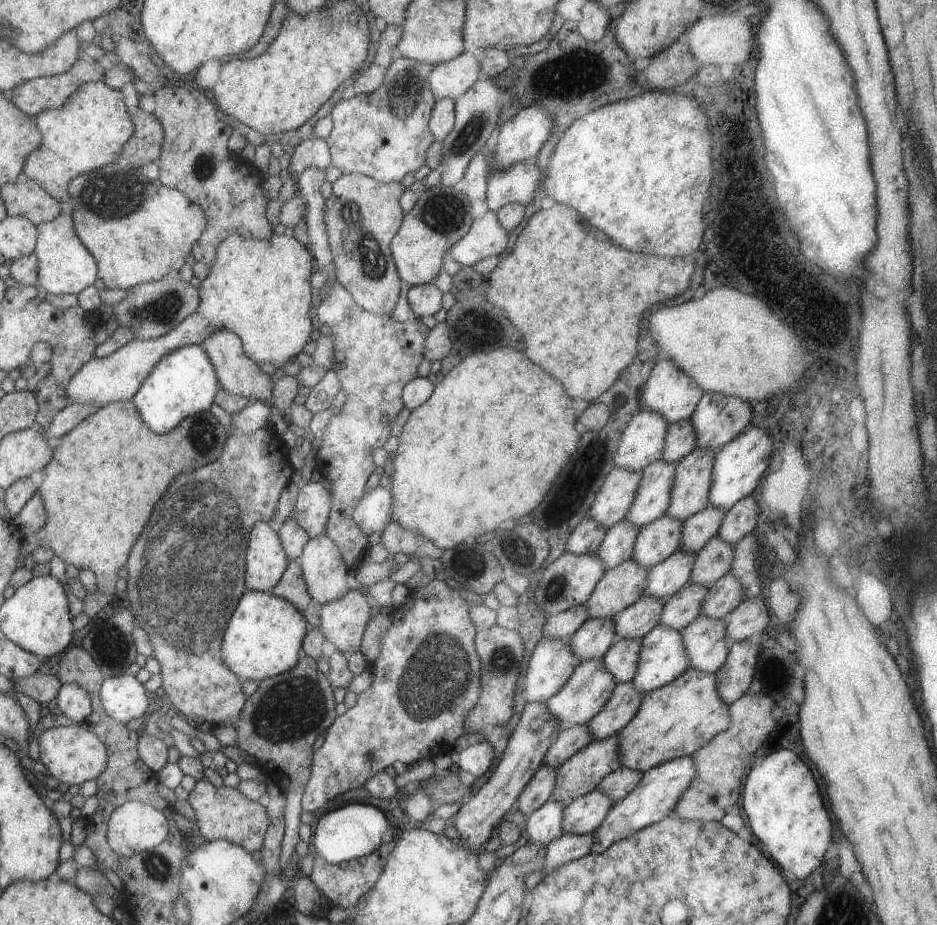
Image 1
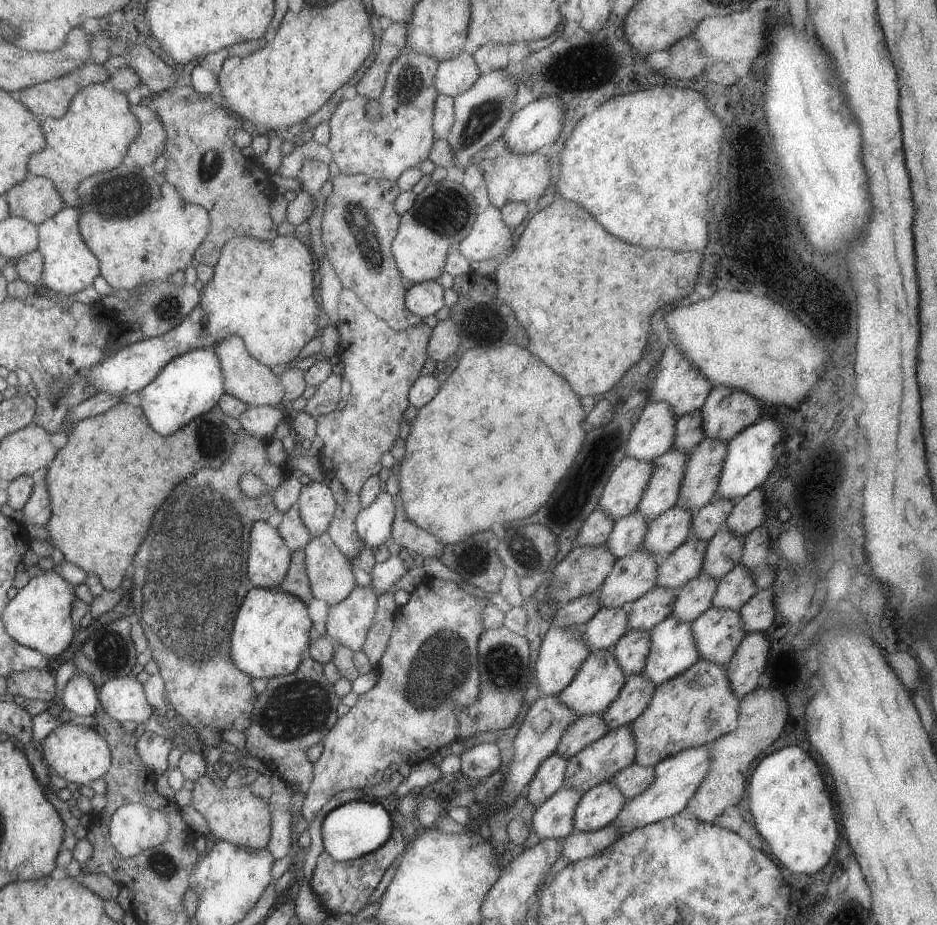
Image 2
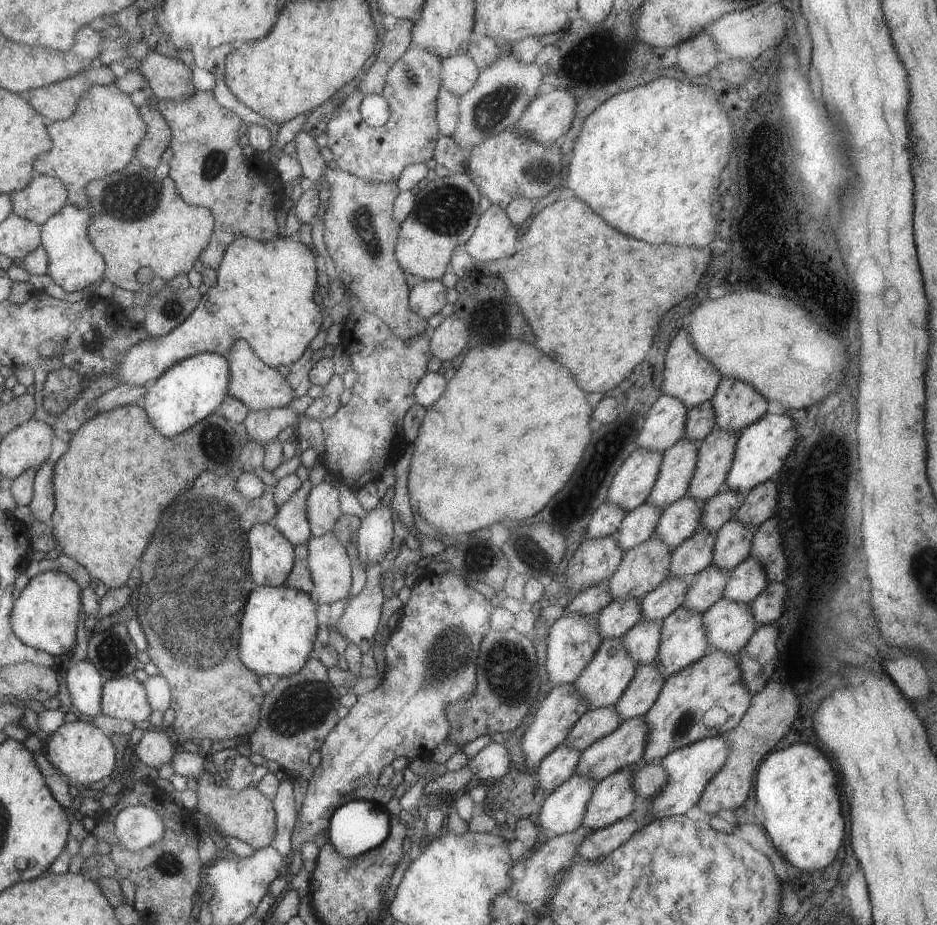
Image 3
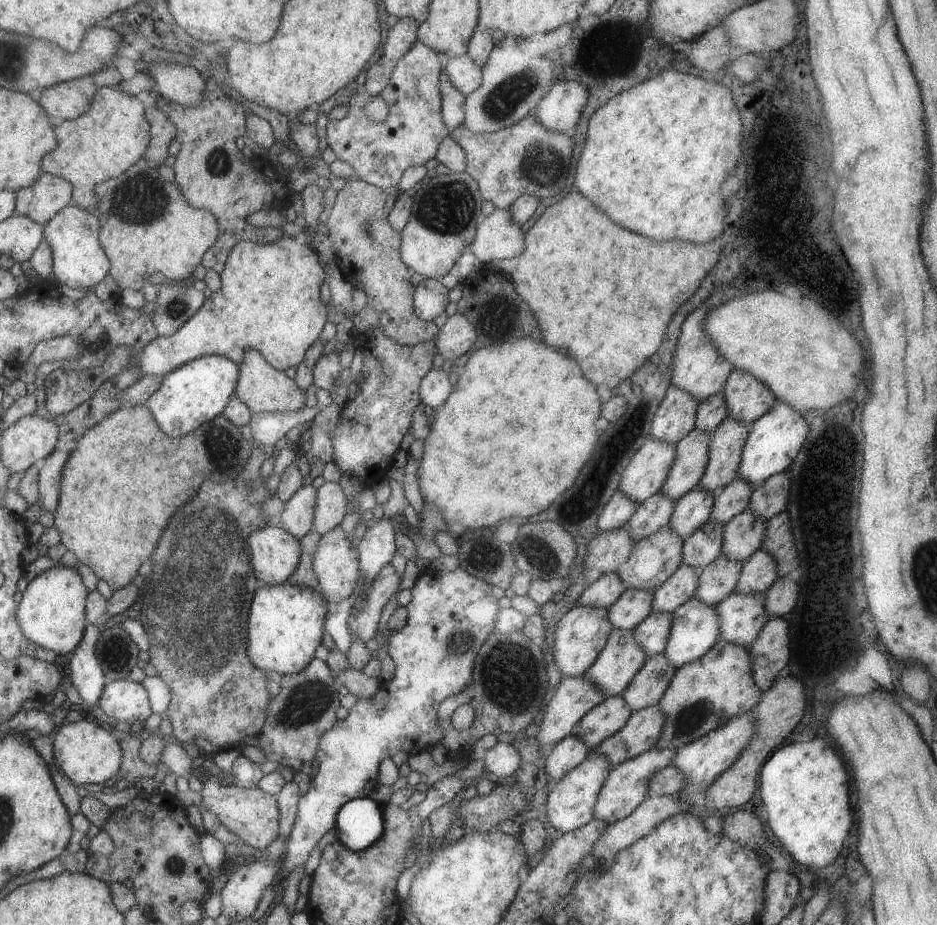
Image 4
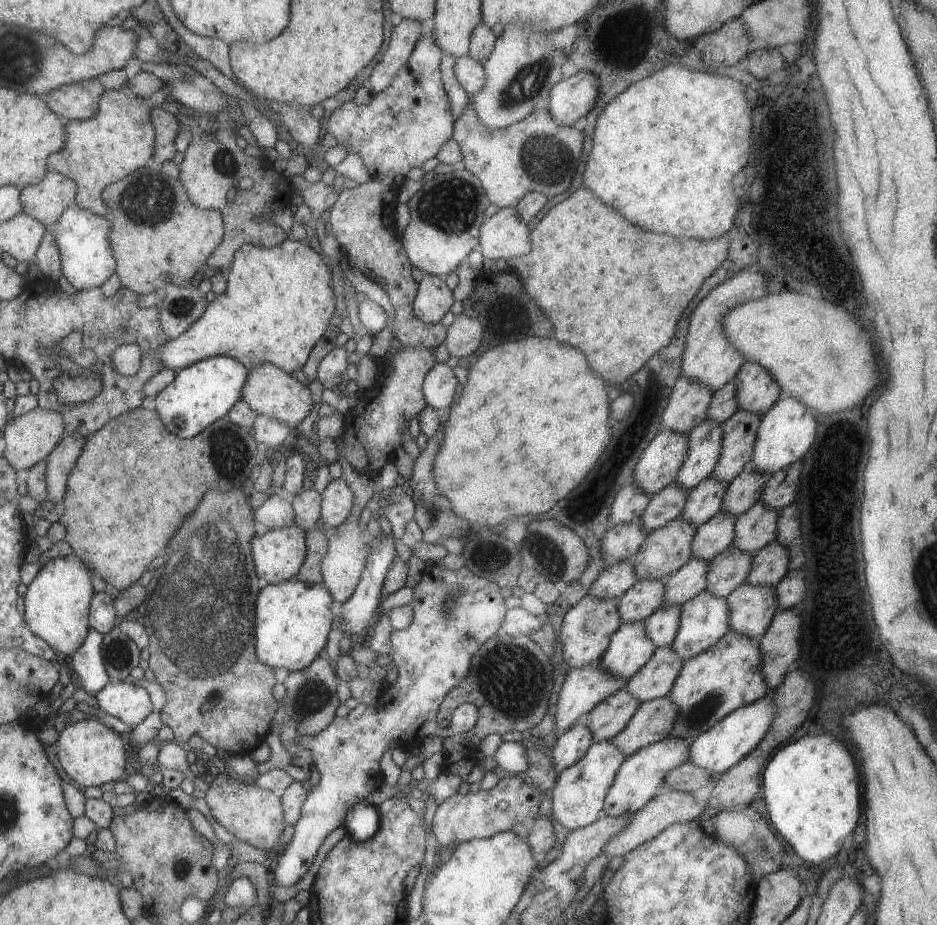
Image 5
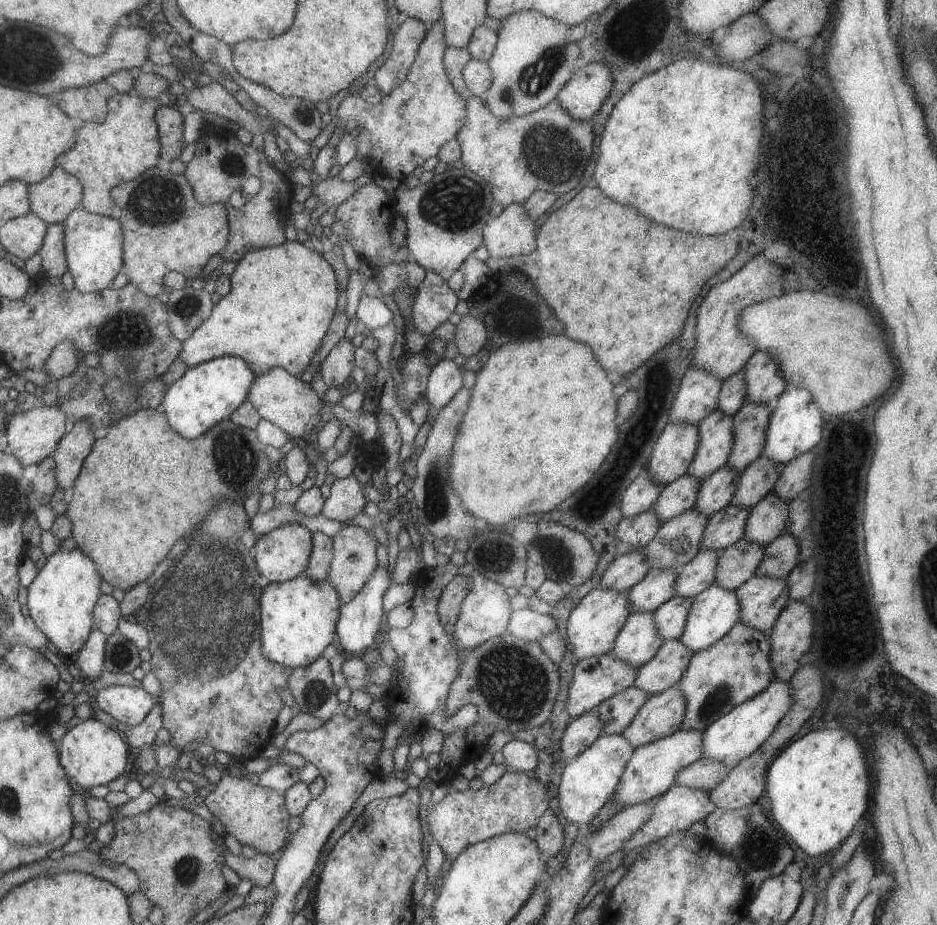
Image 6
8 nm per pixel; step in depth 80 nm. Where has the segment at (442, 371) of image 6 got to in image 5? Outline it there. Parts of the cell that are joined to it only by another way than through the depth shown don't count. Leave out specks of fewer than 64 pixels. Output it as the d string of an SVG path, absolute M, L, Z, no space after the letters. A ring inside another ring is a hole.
M435 363L425 375L422 382L422 393L427 405L435 410L447 408L454 402L457 379L453 369L446 363Z

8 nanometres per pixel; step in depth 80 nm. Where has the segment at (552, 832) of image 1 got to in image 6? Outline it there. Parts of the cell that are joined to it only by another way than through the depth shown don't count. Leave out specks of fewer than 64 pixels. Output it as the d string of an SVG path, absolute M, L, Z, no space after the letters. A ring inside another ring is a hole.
M601 734L583 752L569 760L558 784L558 806L563 817L576 826L587 824L611 798L633 752L632 744L621 734Z

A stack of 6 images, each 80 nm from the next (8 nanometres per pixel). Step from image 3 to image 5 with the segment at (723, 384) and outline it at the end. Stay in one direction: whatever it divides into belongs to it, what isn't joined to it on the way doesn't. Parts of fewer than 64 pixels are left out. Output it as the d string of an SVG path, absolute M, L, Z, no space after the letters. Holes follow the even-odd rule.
M745 361L731 381L734 382L738 409L759 416L782 395L769 371L757 361Z

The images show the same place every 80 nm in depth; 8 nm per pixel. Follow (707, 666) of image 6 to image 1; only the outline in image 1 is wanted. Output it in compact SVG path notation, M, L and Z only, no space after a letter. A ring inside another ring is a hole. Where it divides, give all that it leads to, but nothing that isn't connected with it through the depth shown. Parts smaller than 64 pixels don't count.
M693 668L686 669L673 682L645 693L643 698L641 698L637 713L617 734L617 750L621 754L621 766L629 768L629 770L645 773L653 766L659 766L659 764L683 758L683 756L691 756L693 752L696 752L709 742L715 734L719 734L719 732L729 728L727 706L717 696L715 676L713 674L701 674L701 672L693 670Z

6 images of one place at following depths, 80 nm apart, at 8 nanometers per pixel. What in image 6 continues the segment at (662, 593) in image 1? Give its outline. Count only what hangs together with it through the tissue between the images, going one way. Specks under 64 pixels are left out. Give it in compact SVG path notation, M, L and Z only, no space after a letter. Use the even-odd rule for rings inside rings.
M729 503L709 515L700 546L720 552L735 544L744 536L745 521L749 511L750 509Z

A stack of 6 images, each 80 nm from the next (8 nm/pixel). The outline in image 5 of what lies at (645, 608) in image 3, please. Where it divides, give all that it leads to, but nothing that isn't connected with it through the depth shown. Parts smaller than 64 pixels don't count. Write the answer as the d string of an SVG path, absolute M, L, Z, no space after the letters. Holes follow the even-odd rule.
M692 556L679 570L664 576L664 604L682 605L705 589L708 564Z

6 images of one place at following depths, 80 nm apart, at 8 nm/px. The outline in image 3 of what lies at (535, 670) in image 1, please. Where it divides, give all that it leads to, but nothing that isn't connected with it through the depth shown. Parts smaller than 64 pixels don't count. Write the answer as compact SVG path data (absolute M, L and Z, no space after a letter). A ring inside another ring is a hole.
M563 613L558 619L555 619L545 638L543 666L551 686L565 686L565 684L575 682L578 674L581 674L581 670L585 668L585 664L590 658L593 658L601 641L601 636L597 634L597 626L595 626L595 615L583 616L581 614L579 616L579 614Z

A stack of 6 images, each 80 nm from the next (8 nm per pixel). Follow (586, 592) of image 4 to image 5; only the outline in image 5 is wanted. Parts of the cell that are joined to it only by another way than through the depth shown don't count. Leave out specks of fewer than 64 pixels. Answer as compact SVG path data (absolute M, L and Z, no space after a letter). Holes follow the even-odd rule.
M629 560L608 563L591 583L588 593L602 599L619 598L637 580L638 576Z

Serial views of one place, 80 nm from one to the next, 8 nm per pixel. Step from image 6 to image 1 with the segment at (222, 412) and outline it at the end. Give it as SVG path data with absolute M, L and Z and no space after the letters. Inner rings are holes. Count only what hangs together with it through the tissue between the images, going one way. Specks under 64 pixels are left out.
M192 343L163 354L153 370L149 370L130 402L145 426L154 434L163 435L177 426L183 418L209 411L217 390L220 390L219 382L207 354L200 344Z

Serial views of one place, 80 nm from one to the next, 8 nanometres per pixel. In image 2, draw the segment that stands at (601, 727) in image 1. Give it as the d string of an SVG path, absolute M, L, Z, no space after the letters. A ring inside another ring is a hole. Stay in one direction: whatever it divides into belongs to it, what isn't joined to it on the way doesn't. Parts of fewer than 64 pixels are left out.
M641 671L639 674L626 676L617 698L601 714L607 730L615 730L619 726L627 726L633 722L649 706L655 688L656 686L653 686L651 680L643 676Z

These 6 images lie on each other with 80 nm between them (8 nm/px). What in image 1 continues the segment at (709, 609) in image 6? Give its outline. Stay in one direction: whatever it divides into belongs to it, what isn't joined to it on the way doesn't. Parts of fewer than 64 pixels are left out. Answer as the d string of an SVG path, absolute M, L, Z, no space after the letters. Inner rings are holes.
M656 625L639 642L639 652L637 652L637 666L635 666L635 675L631 678L631 684L635 690L641 694L661 688L673 682L687 669L687 658L681 642L681 634L677 630L671 630L667 626Z

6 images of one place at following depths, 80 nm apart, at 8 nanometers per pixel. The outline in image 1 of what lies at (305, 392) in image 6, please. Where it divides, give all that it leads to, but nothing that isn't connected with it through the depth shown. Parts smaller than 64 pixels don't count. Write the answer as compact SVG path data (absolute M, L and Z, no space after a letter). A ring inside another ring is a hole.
M215 330L213 334L209 334L207 338L203 338L200 343L203 352L207 354L215 378L219 382L220 389L228 394L245 396L251 401L263 401L267 404L271 399L272 388L274 387L271 378L265 372L262 372L257 363L250 360L241 348L239 338L227 330Z

